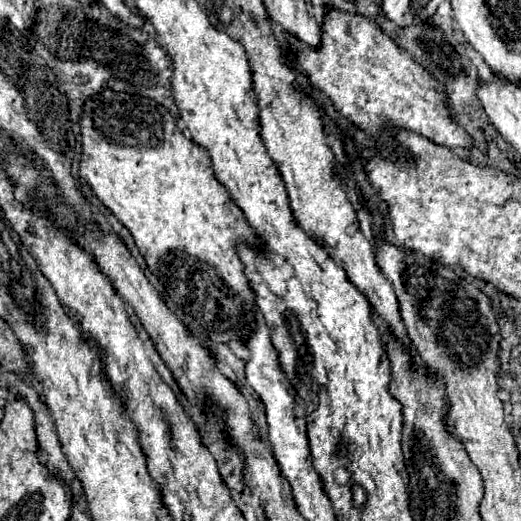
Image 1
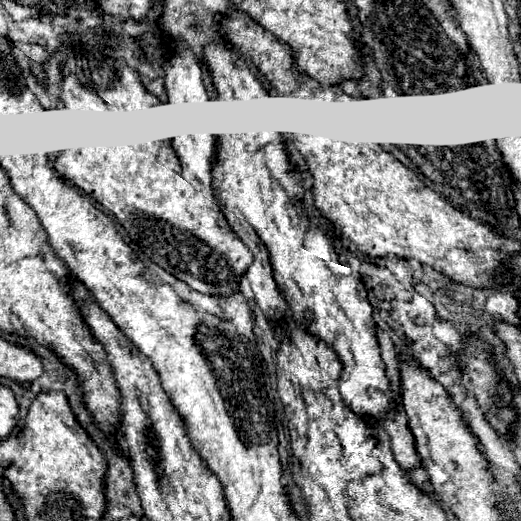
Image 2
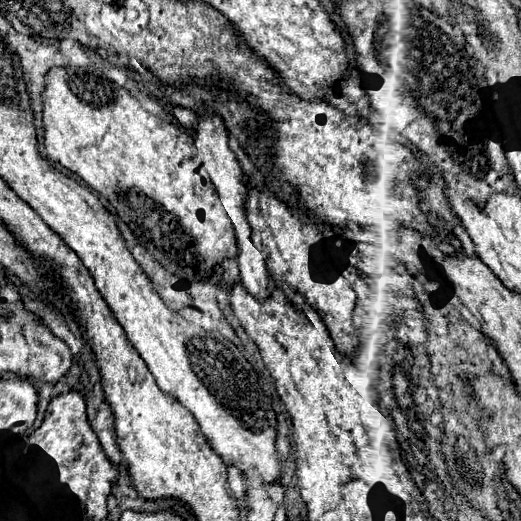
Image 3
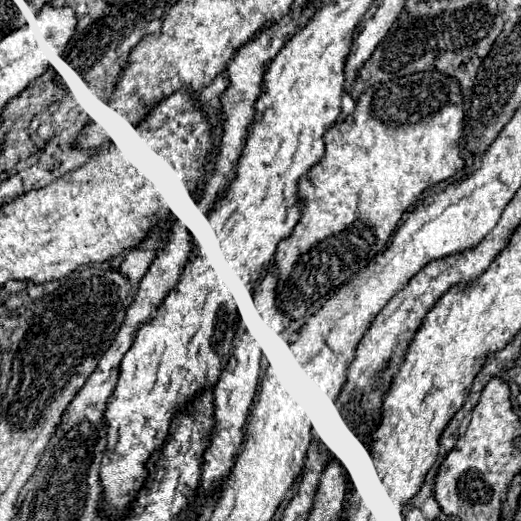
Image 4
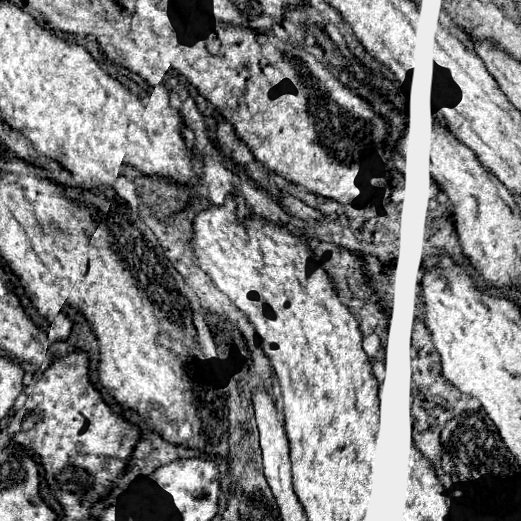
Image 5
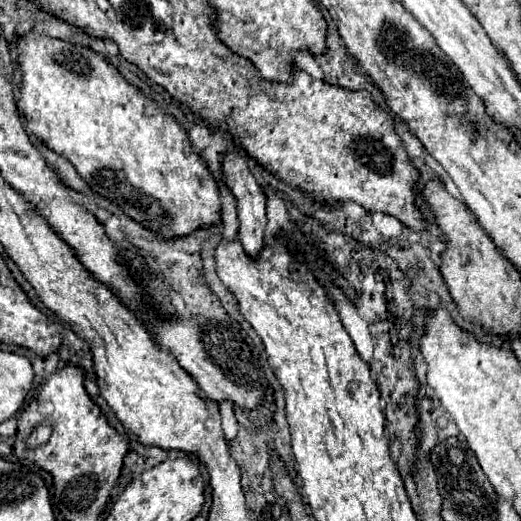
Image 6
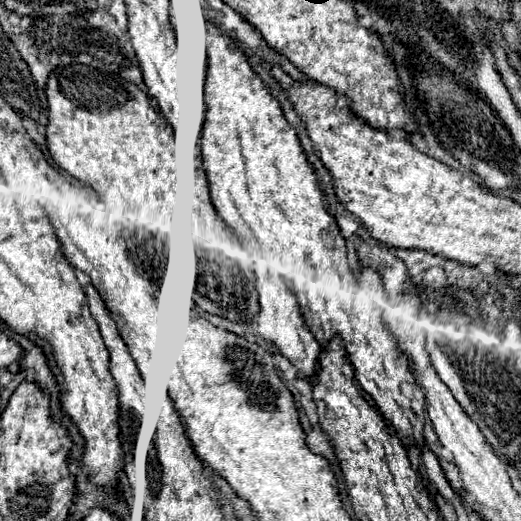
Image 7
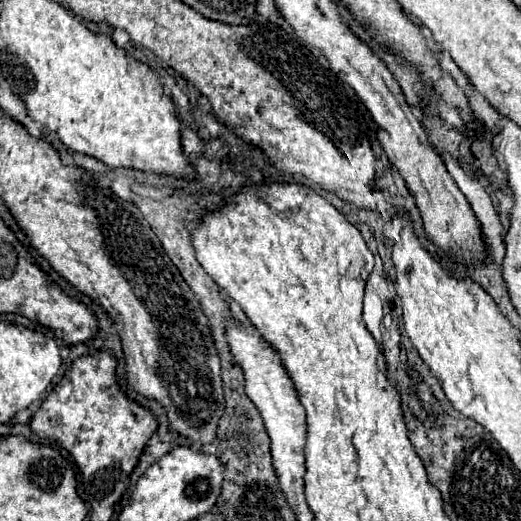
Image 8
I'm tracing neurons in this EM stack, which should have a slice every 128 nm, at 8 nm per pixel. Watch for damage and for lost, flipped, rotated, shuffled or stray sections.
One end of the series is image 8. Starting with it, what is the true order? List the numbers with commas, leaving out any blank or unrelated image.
8, 5, 6, 3, 2, 7, 4, 1

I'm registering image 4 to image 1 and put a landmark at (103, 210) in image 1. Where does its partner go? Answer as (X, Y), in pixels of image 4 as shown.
(427, 205)

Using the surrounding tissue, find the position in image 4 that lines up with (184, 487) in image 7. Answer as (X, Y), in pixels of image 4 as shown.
(320, 504)

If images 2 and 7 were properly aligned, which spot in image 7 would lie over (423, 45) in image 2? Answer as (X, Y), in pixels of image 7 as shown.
(435, 64)

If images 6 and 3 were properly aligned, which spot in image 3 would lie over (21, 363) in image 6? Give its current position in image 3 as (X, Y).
(36, 383)

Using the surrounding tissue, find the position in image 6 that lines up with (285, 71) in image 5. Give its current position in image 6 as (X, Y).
(287, 80)

